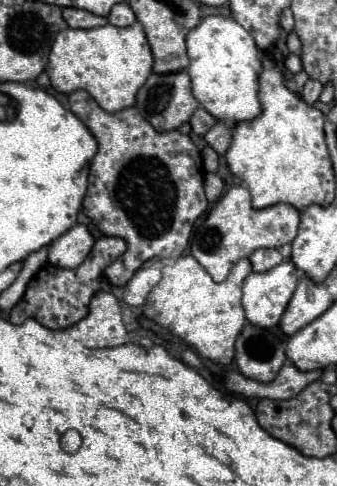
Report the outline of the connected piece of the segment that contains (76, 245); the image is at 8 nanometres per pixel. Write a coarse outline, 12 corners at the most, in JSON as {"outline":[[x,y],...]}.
{"outline":[[85,225],[51,243],[49,263],[75,269],[93,247]]}

